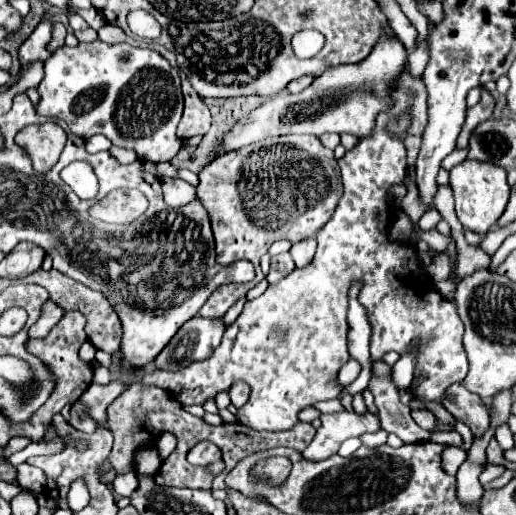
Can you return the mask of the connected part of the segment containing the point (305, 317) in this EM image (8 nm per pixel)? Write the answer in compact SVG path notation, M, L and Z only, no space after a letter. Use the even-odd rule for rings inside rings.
M405 67L405 71L395 79L391 97L393 97L393 105L391 105L389 109L381 111L381 113L375 117L375 129L373 129L373 133L371 133L369 137L361 137L361 139L357 141L357 145L355 145L351 151L347 151L347 153L343 155L343 159L339 159L341 181L343 181L345 193L343 193L343 197L341 197L341 201L339 201L339 205L337 205L333 217L331 217L331 219L325 223L325 227L317 233L317 253L315 253L313 261L311 261L307 267L295 269L295 271L293 271L291 275L287 275L285 279L281 279L281 281L269 285L267 291L265 291L261 297L257 297L257 299L245 303L241 315L235 319L233 325L229 325L229 327L225 329L225 335L223 335L221 345L217 347L217 351L213 351L213 355L211 355L209 359L197 361L197 363L193 363L193 365L189 365L189 367L185 367L185 369L181 369L181 371L175 371L175 373L173 373L173 371L161 371L161 369L149 367L149 369L147 369L147 375L143 377L143 383L147 383L147 385L157 385L157 387L165 389L165 391L171 393L181 405L195 405L195 403L205 403L207 399L215 399L215 395L217 395L219 391L229 391L231 383L235 383L235 381L245 381L245 383L251 385L251 397L249 397L247 405L245 405L243 409L239 409L239 413L237 413L237 415L239 415L239 423L243 423L243 425L253 423L253 427L255 427L257 431L275 431L275 429L279 429L279 431L283 429L283 431L285 431L285 429L289 429L289 427L293 427L293 425L297 423L297 413L299 413L301 409L305 409L305 407L309 407L309 405L313 405L313 403L317 403L317 401L323 401L323 399L335 399L335 397L341 393L341 385L337 383L337 373L339 373L339 369L349 361L349 351L347 347L347 305L349 305L349 297L347 297L347 295L349 295L349 285L351 285L353 281L359 281L359 283L361 283L359 303L365 305L365 309L369 311L369 319L373 319L373 351L371 351L371 361L381 359L387 351L397 351L397 353L401 353L401 355L403 355L403 353L409 353L409 349L411 349L409 345L411 345L413 341L417 341L417 343L419 343L419 355L417 355L415 375L413 375L415 381L417 381L415 393L417 393L421 399L425 399L425 401L435 401L435 403L441 403L441 401L443 401L447 387L451 387L453 383L459 383L459 381L465 379L465 375L467 375L467 355L465 355L465 349L463 349L463 343L461 343L461 337L463 337L463 323L461 323L459 315L457 315L455 305L449 303L449 301L443 301L443 295L441 295L439 291L435 291L433 281L427 279L427 273L425 273L425 269L423 269L421 263L419 263L417 249L415 249L415 247L409 247L409 243L395 243L395 241L391 241L391 239L387 237L389 225L391 225L391 215L389 215L389 213L391 213L391 201L389 201L389 197L387 197L387 191L389 191L389 187L393 187L393 185L397 185L397 183L403 183L403 179L405 179L405 175L407 175L407 159L405 159L405 153L407 153L407 151L405 151L405 147L399 145L397 139L391 139L391 135L385 133L385 123L387 123L391 117L399 115L401 111L411 109L411 111L413 111L413 125L411 125L409 133L411 133L411 135L421 135L421 133L425 131L425 125L427 125L427 89L425 89L423 77L413 77L411 71L409 71L409 67ZM409 91L415 91L415 97L409 97Z

